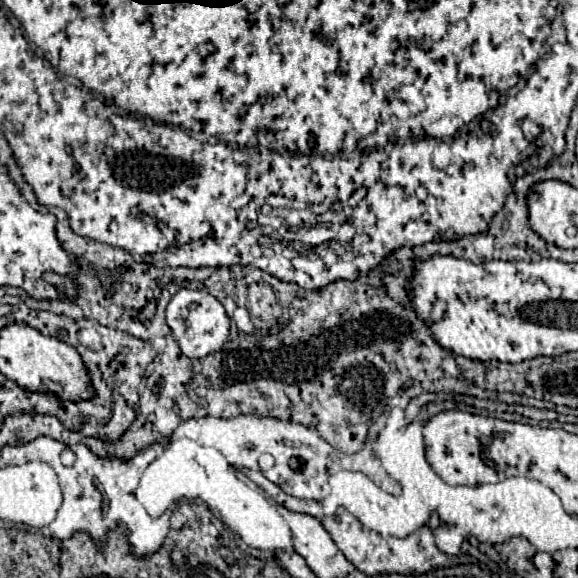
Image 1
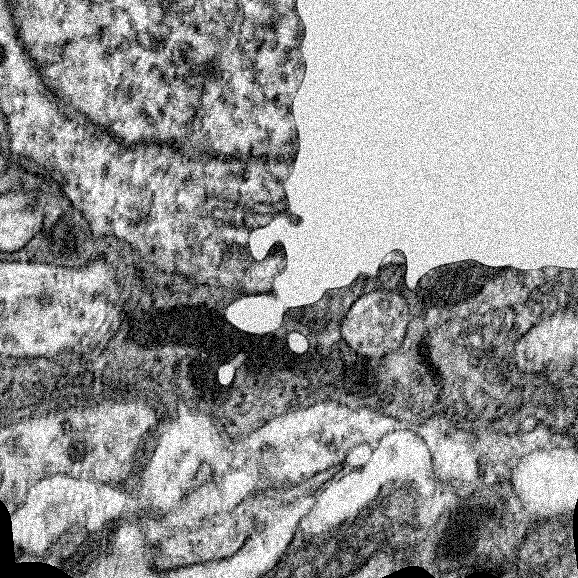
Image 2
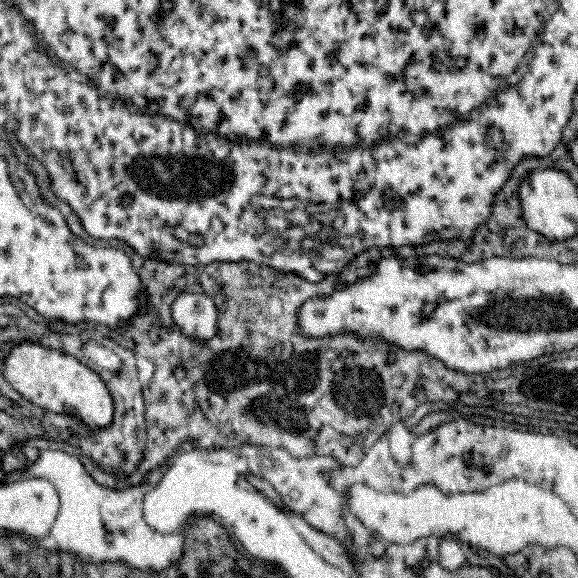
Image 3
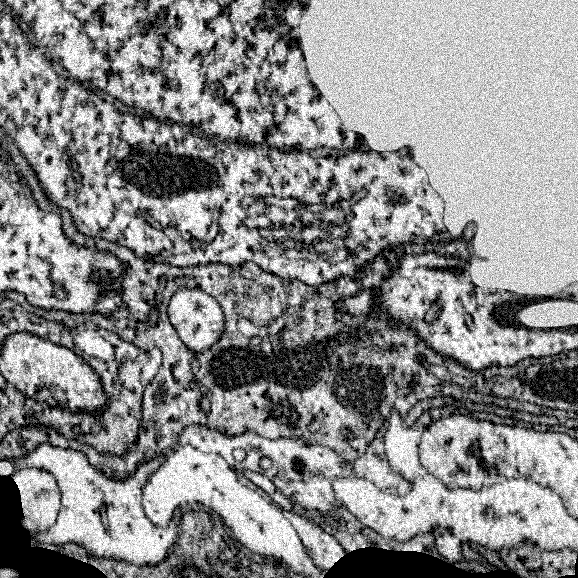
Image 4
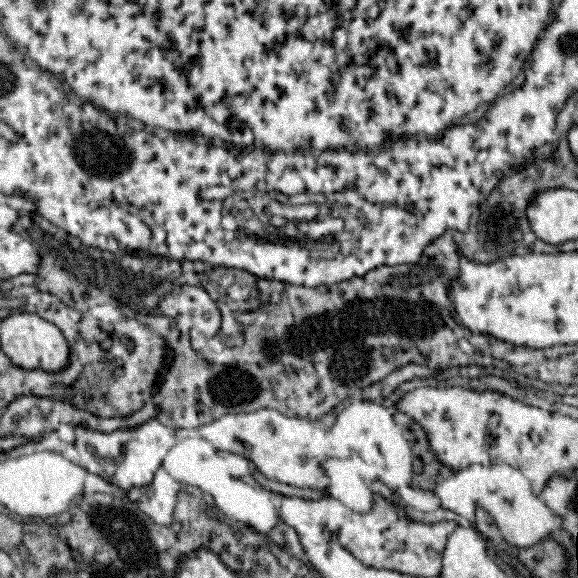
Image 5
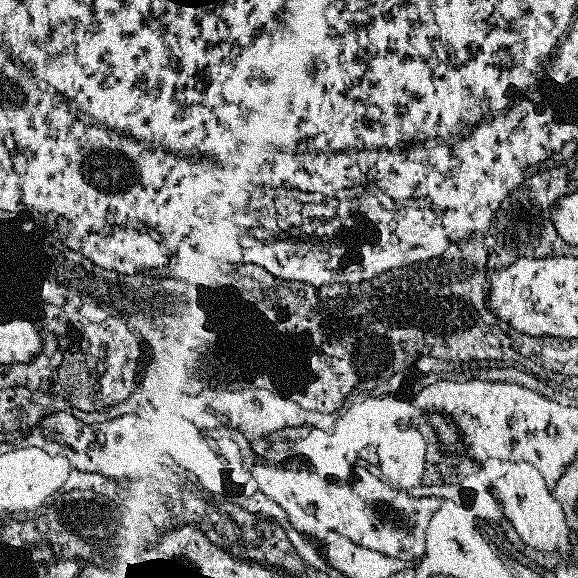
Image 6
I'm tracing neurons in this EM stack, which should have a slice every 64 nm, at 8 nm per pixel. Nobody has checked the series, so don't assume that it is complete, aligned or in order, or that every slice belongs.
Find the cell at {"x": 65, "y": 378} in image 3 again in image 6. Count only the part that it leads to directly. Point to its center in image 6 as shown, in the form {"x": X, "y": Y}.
{"x": 7, "y": 337}

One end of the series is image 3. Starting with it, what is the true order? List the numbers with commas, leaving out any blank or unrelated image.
3, 4, 1, 2, 5, 6

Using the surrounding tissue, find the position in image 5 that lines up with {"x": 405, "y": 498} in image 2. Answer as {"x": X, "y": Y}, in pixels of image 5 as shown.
{"x": 189, "y": 507}

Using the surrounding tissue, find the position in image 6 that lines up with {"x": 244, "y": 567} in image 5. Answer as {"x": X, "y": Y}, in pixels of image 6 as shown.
{"x": 230, "y": 547}

